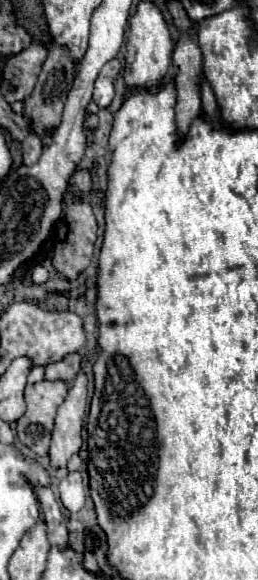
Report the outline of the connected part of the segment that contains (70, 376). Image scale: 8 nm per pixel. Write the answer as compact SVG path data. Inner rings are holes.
M69 354L61 362L55 362L53 366L45 368L45 380L63 380L71 382L81 370L81 356L79 354Z

